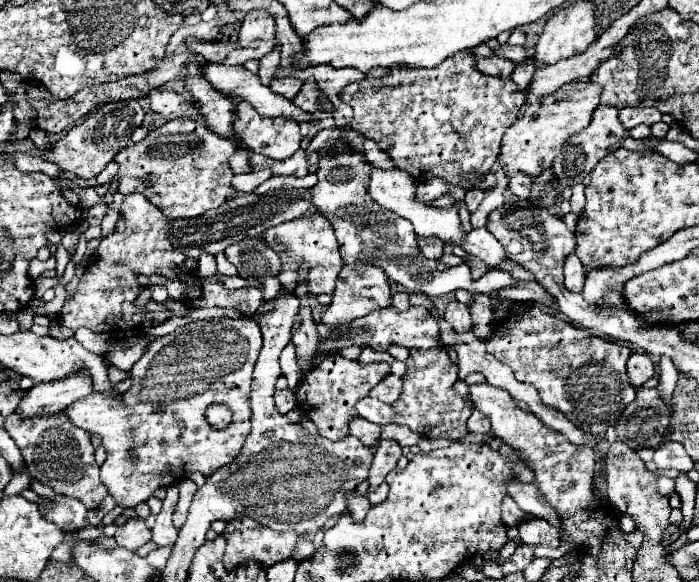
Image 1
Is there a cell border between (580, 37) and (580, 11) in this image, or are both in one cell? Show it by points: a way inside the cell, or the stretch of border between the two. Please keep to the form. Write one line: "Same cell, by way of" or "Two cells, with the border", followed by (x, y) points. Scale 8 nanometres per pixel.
Same cell, by way of (575, 30)

